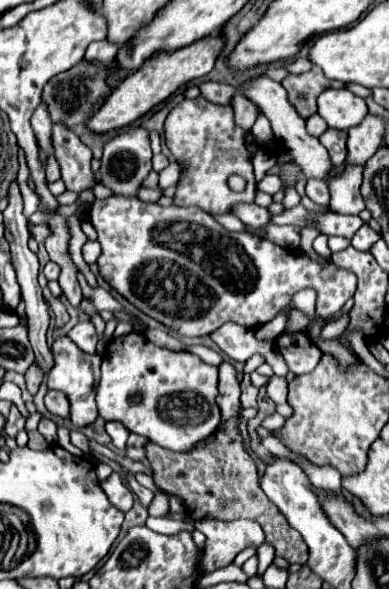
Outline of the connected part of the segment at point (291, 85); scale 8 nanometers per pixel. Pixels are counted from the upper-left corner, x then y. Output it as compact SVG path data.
M310 68L304 74L288 74L280 82L288 92L288 102L296 108L300 118L310 118L316 112L316 98L328 88L344 88L338 80L328 80L320 68Z

